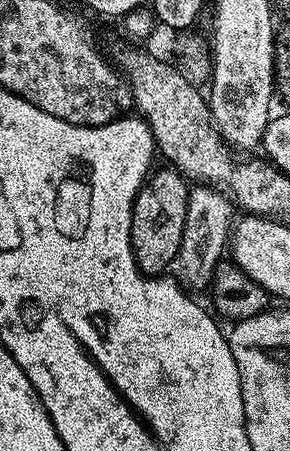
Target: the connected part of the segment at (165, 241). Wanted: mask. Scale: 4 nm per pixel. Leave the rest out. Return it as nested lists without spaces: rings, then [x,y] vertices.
[[[175,167],[153,170],[140,192],[136,194],[136,204],[132,210],[132,252],[136,266],[144,275],[160,277],[177,262],[179,246],[182,245],[183,229],[186,222],[189,180]]]

